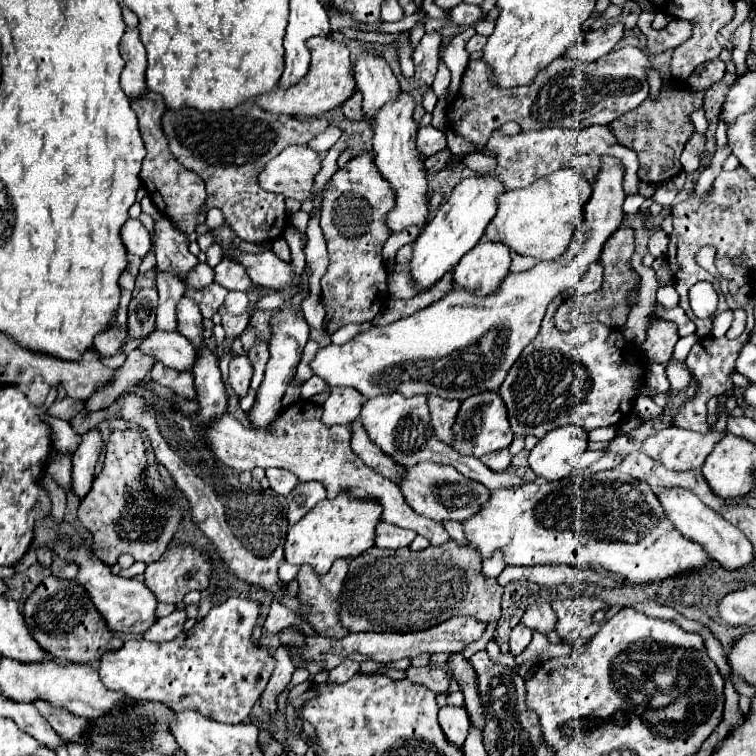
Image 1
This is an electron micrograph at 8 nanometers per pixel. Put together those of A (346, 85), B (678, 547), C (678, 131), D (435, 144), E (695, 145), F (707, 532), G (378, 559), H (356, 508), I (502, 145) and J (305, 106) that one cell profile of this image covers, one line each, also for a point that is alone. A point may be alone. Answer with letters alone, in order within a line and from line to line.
A J
B
C
D
E
F
G
H
I

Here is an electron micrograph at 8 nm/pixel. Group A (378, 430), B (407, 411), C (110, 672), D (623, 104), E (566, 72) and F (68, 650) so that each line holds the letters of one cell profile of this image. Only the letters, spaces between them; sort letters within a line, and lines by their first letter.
A B
C
D E
F

